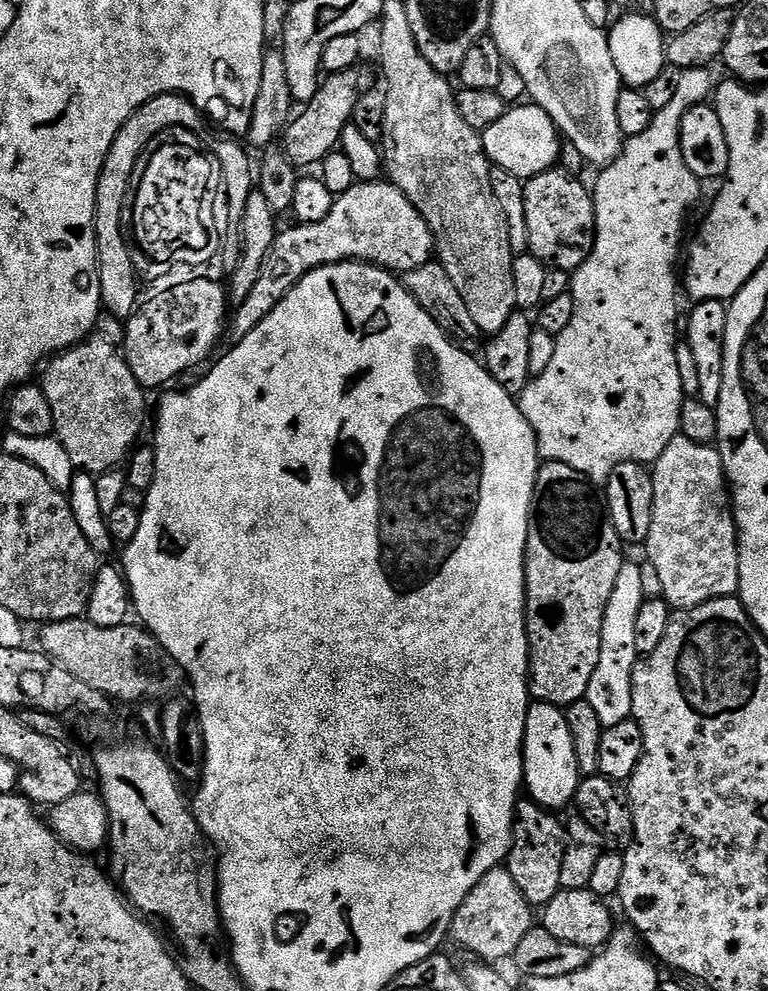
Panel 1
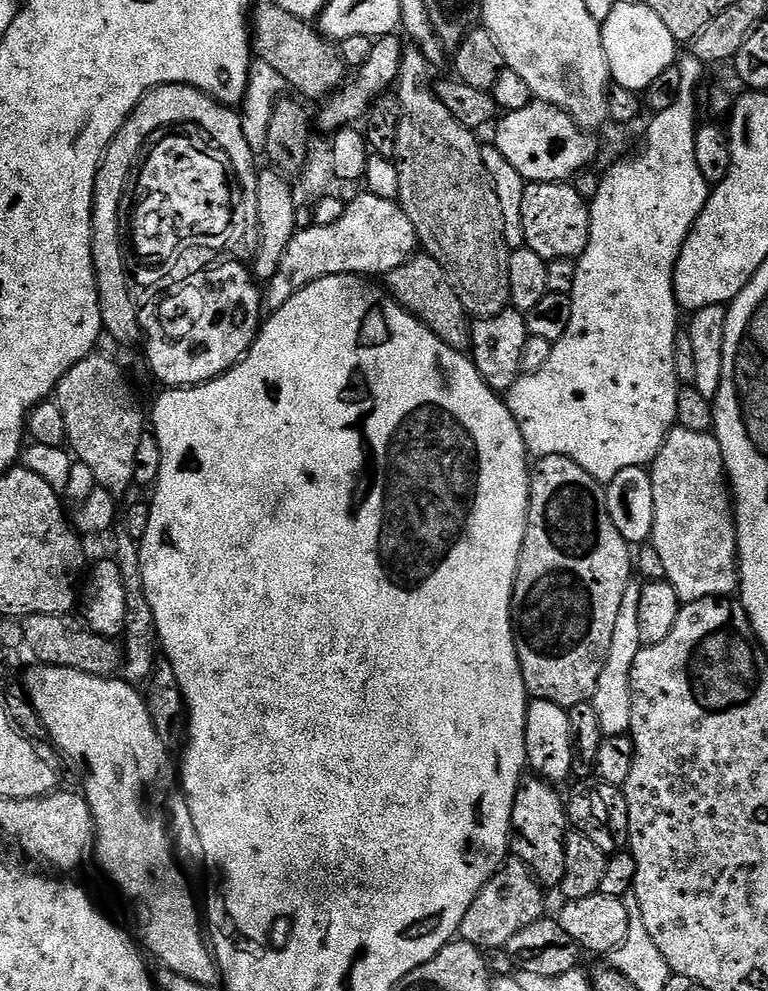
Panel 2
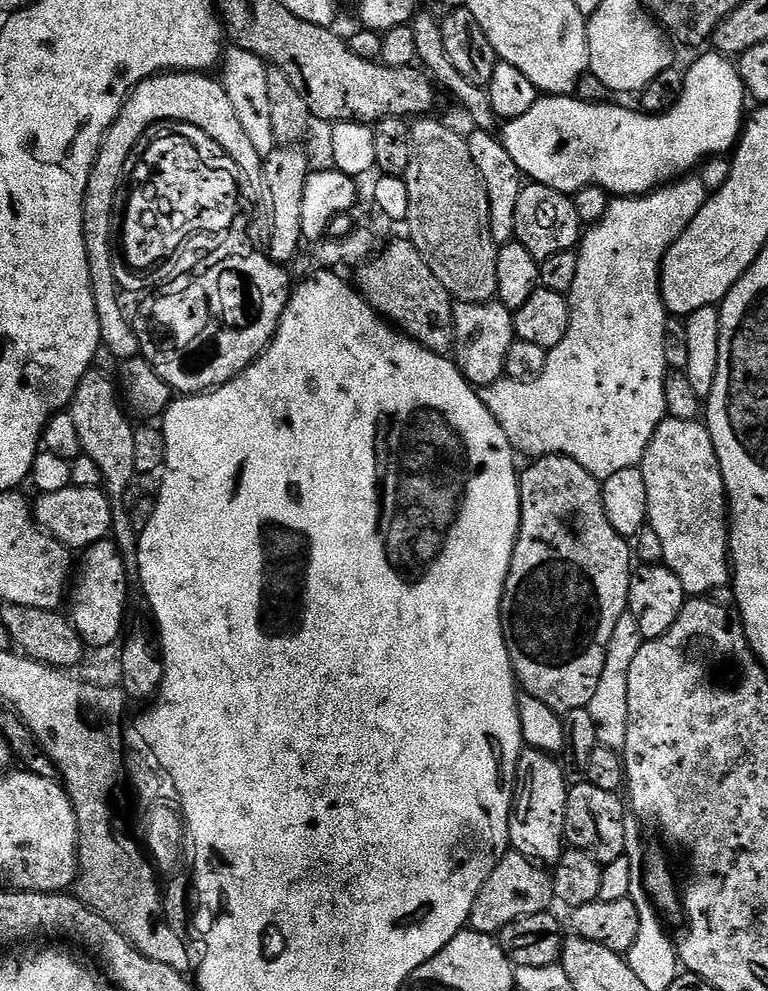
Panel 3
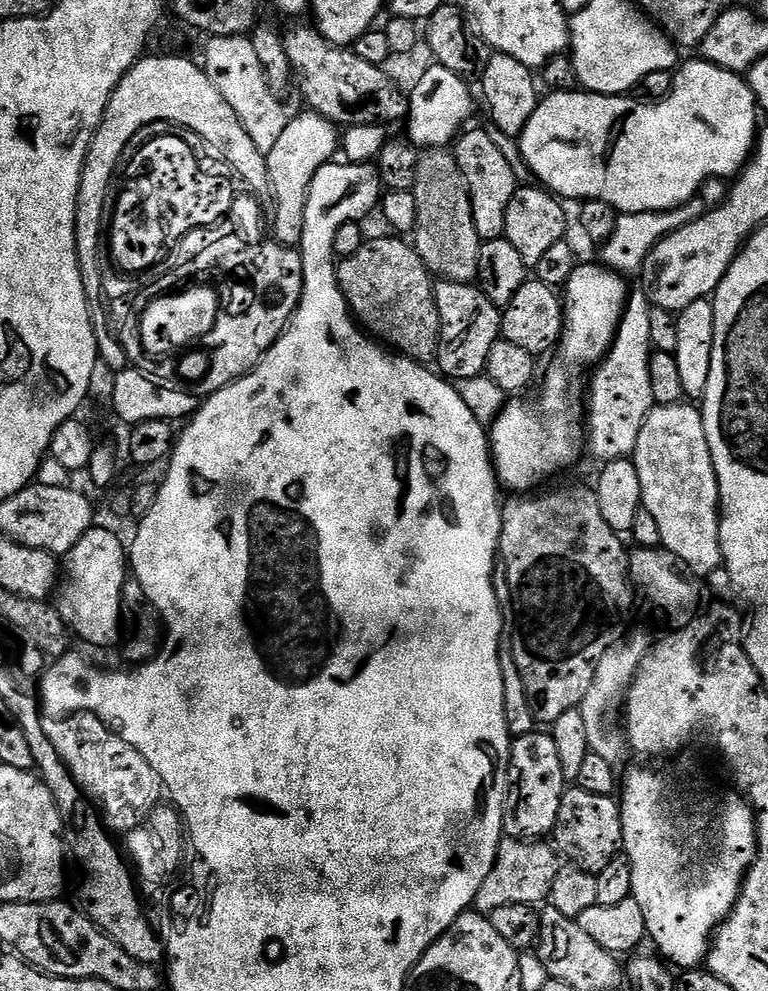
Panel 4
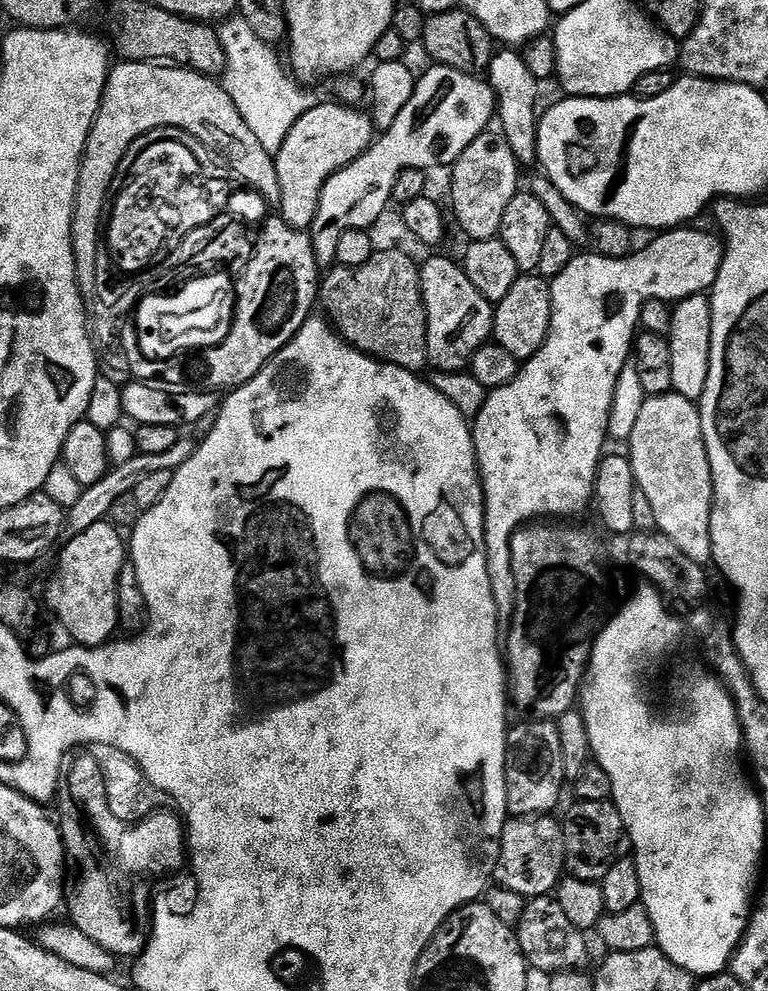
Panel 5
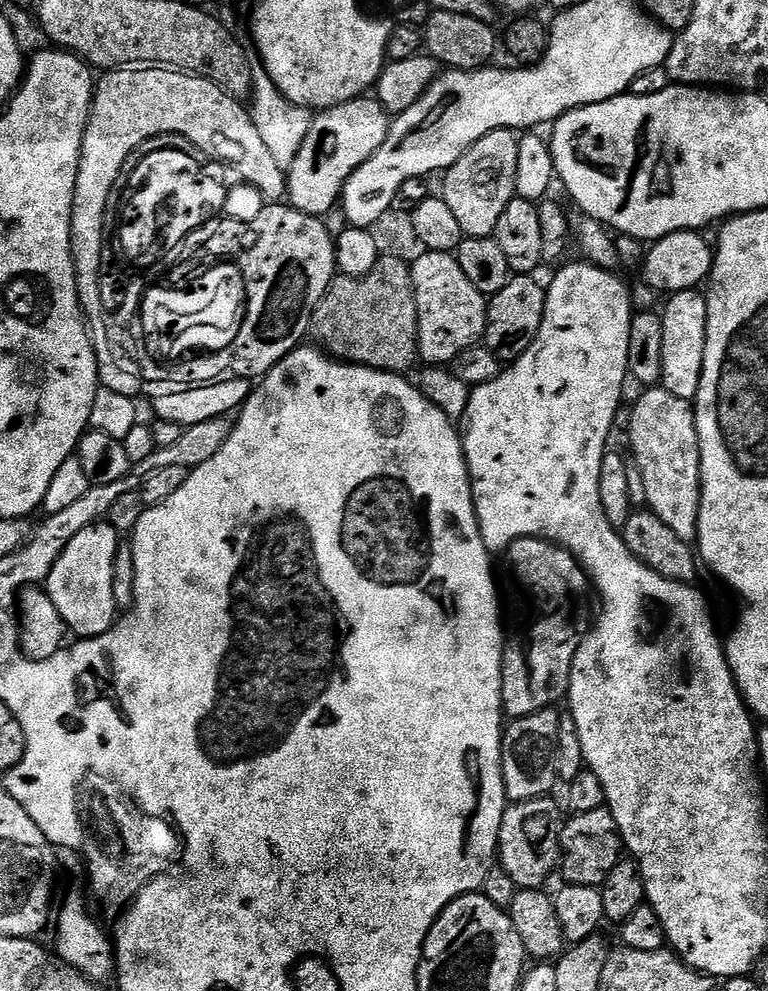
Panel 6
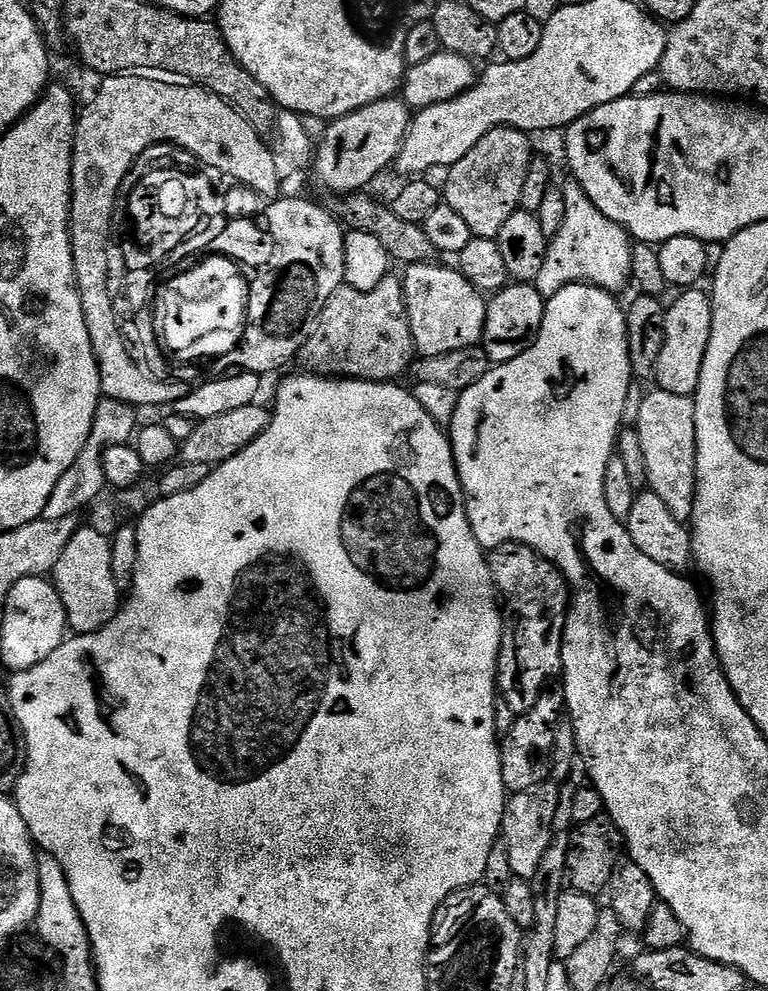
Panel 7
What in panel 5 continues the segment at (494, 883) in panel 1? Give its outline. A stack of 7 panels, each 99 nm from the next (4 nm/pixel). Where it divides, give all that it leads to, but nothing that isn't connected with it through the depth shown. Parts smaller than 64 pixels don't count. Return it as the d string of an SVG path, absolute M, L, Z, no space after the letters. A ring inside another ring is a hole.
M551 815L530 816L527 818L512 818L504 826L504 833L500 839L500 857L496 863L495 883L506 890L512 890L514 894L531 898L547 896L555 893L557 884L565 875L564 866L564 829L559 819Z

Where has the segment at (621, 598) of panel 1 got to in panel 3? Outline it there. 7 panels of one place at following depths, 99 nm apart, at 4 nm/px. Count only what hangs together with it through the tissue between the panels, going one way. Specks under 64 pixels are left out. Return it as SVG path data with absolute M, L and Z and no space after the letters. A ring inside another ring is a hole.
M624 612L622 618L618 618L618 626L614 626L614 638L610 638L610 646L606 650L606 666L602 666L602 678L598 678L598 690L594 690L594 698L590 698L587 707L590 718L594 718L596 743L599 747L617 750L624 747L628 725L630 666L634 663L634 657L638 655L640 645L643 643L638 622L634 622L631 612Z

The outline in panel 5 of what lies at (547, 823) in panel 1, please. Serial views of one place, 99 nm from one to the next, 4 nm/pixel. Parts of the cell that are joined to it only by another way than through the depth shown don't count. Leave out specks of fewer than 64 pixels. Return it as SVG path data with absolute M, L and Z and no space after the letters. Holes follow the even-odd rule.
M528 720L508 729L508 749L506 750L506 798L508 815L512 818L546 816L555 813L560 804L566 781L562 766L562 741L558 739L558 726L551 720Z

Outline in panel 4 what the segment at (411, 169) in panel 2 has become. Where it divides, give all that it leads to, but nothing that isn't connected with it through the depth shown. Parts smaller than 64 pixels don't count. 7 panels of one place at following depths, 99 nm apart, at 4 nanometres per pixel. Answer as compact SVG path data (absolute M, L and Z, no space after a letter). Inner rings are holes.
M444 148L425 151L420 158L418 178L411 192L418 202L414 247L433 277L471 284L479 277L482 243L472 209L472 195L455 155Z

